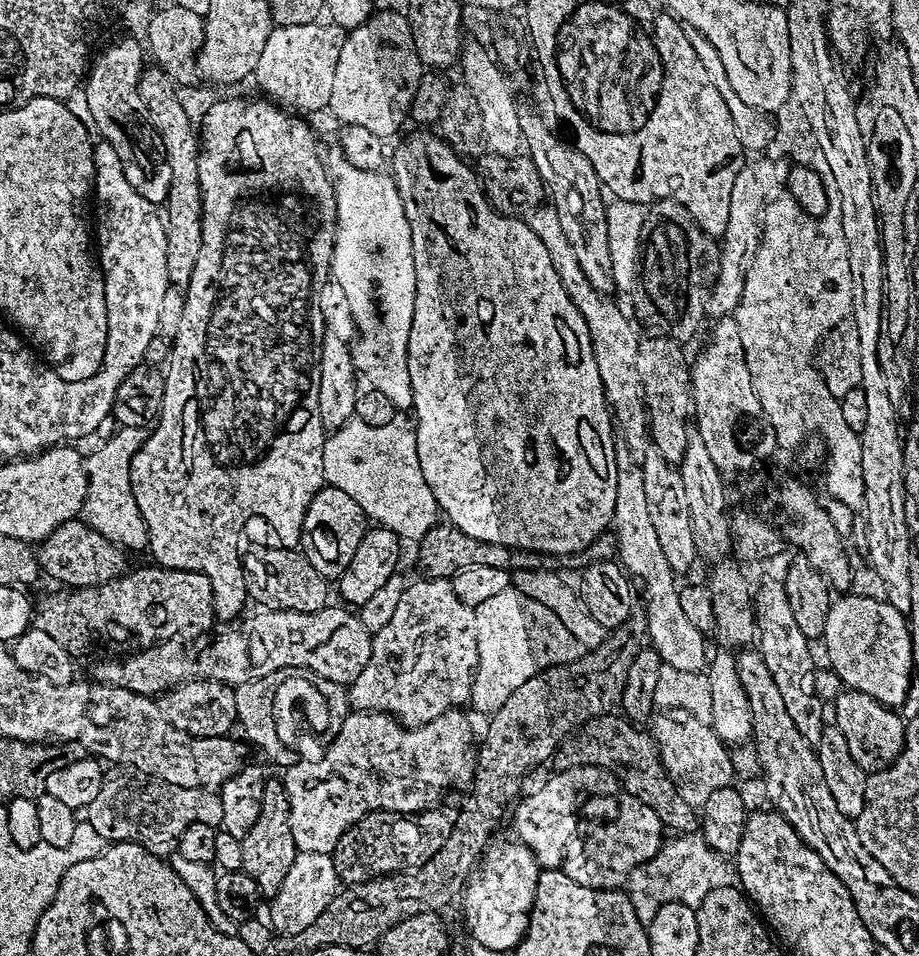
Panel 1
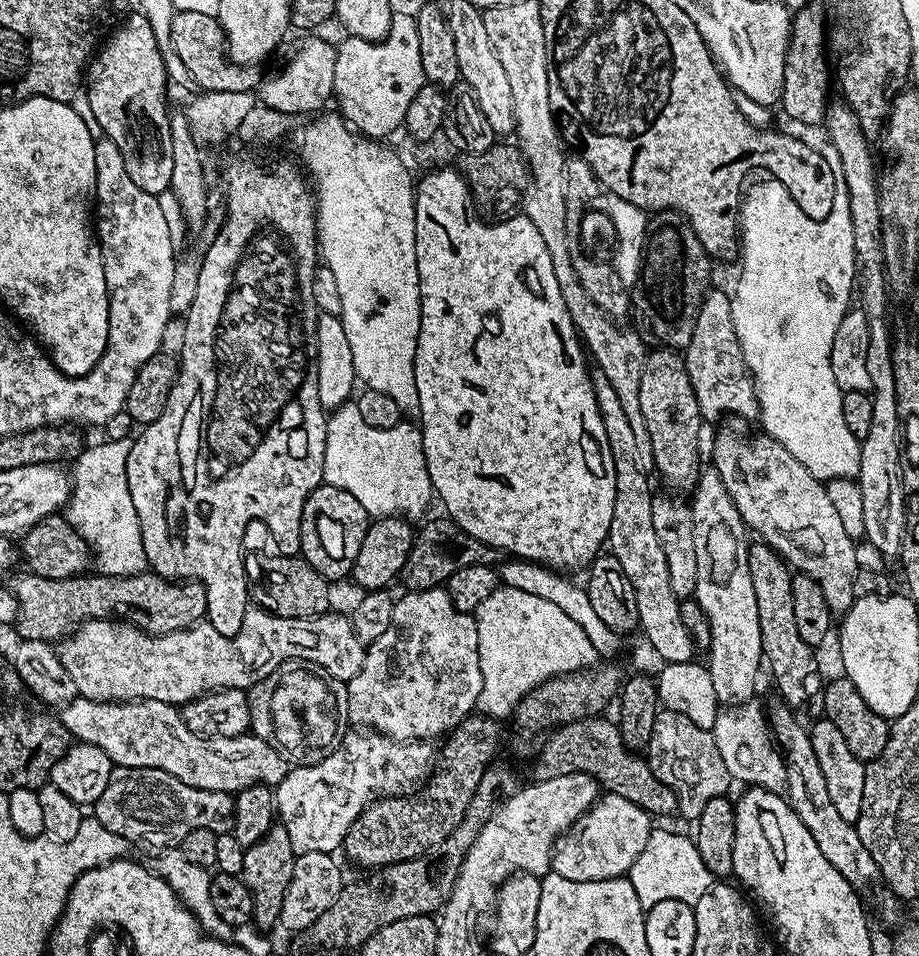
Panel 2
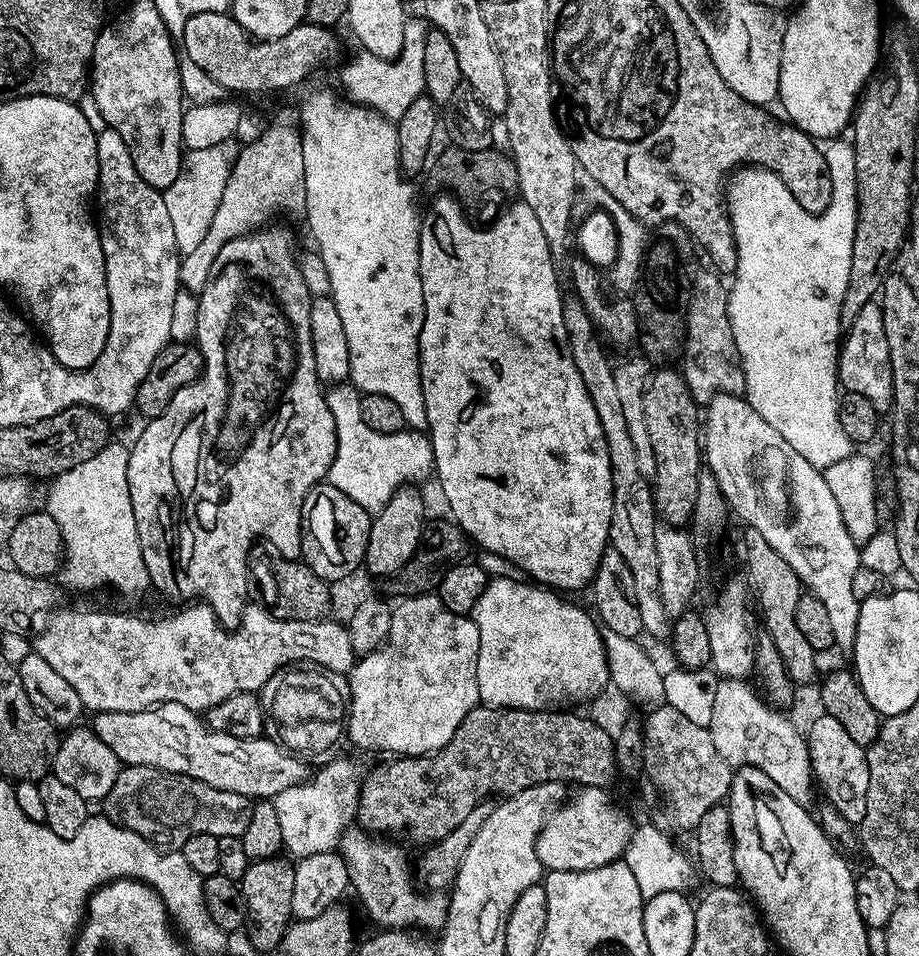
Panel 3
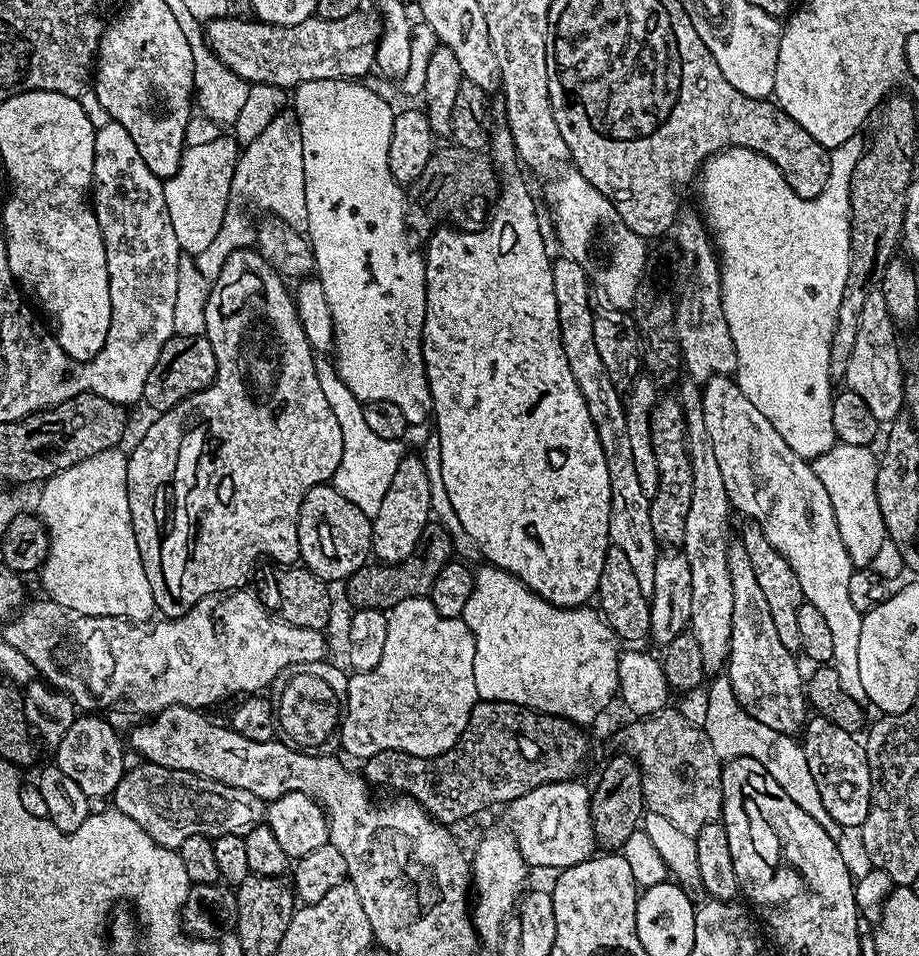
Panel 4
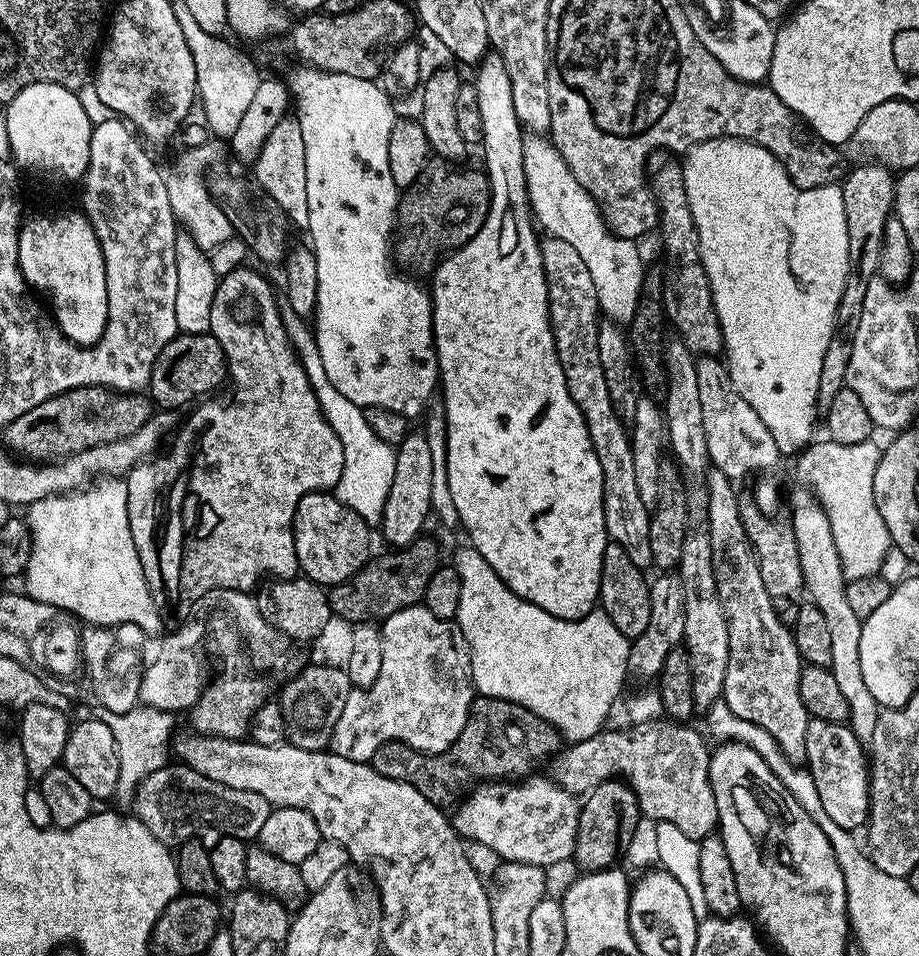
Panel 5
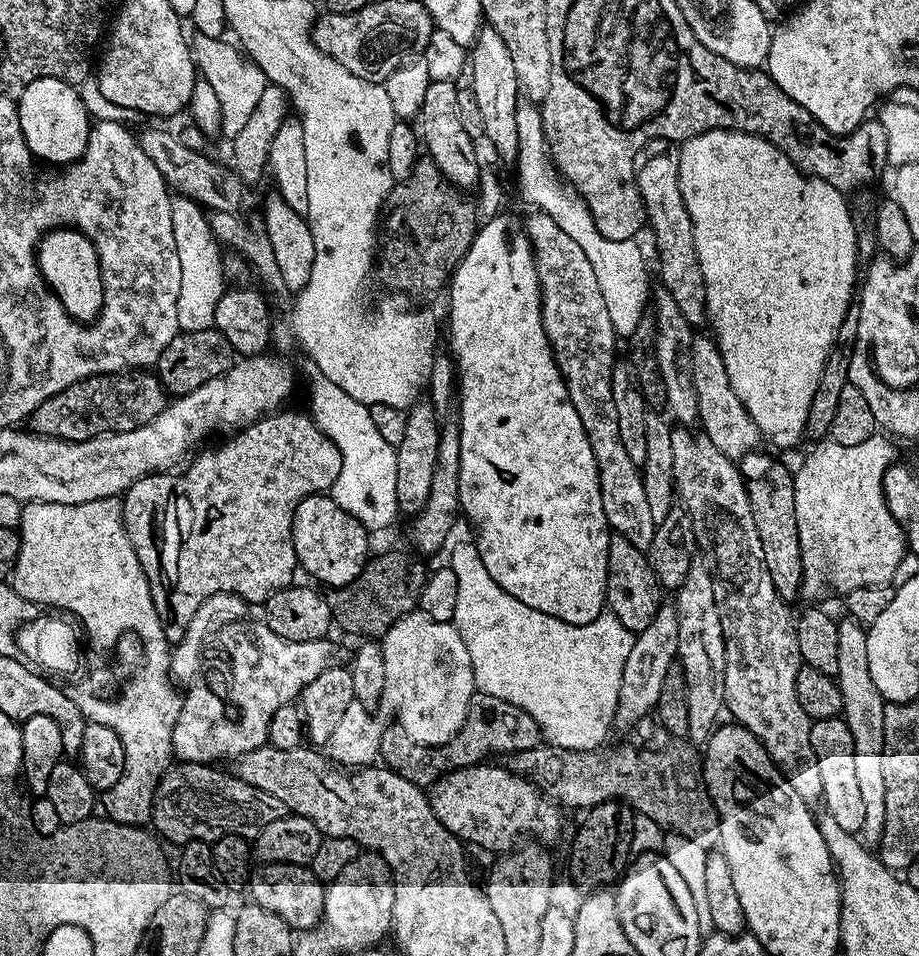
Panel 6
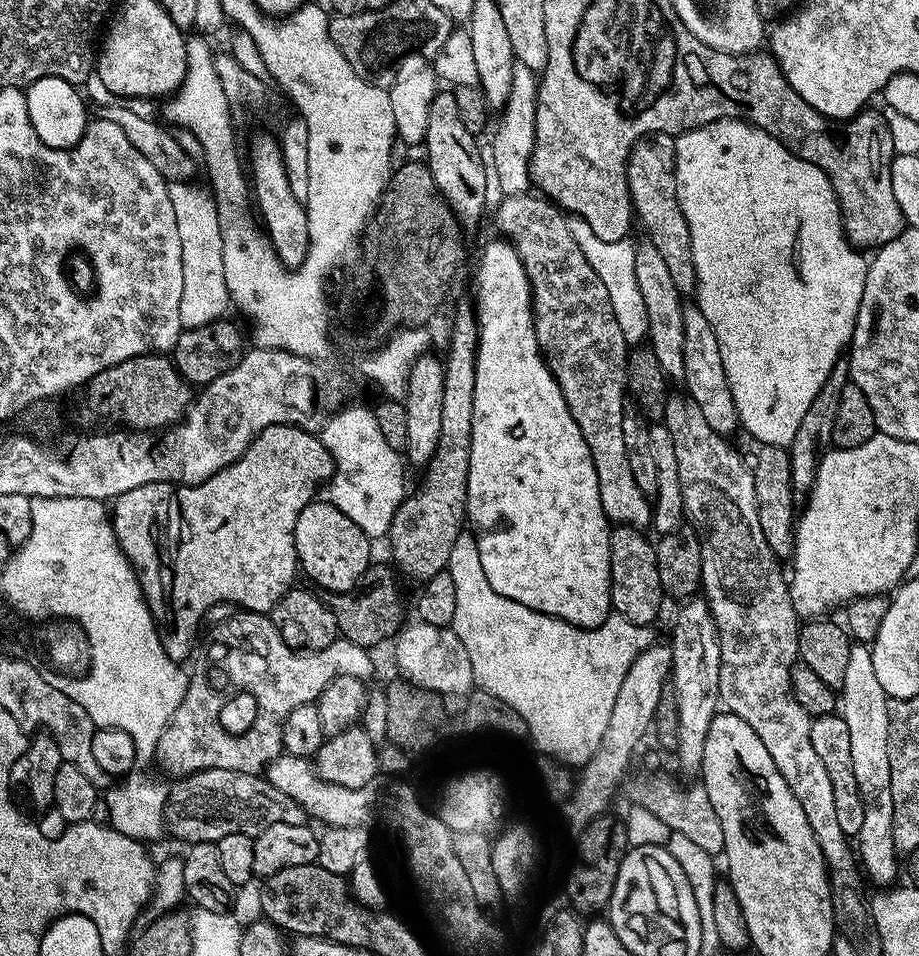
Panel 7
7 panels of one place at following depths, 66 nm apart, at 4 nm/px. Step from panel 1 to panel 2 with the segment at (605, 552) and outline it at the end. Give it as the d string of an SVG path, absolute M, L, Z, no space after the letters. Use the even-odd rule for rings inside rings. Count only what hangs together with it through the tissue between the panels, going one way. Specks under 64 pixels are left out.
M443 518L444 520L432 520L429 524L424 524L416 532L416 542L412 546L412 552L406 558L402 581L404 588L413 592L421 592L427 588L438 588L447 585L450 574L462 566L471 564L491 564L497 563L497 549L491 544L483 544L480 540L475 540L464 528L461 528L455 520Z

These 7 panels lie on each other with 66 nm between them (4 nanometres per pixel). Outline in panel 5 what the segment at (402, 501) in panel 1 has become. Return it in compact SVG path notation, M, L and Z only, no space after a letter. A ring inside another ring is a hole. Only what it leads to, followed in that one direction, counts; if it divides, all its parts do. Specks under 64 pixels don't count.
M287 291L276 292L276 305L280 308L281 318L284 319L286 334L296 350L296 355L300 358L300 364L310 378L322 414L326 422L330 422L334 434L338 434L338 442L342 442L344 465L342 478L336 483L334 494L343 504L350 506L354 514L361 516L368 525L379 525L382 510L386 506L386 494L390 494L390 481L394 478L396 453L393 445L388 444L370 428L364 417L364 409L350 402L350 398L345 398L338 390L334 390L334 382L330 382L330 378L326 376L326 366L322 366L322 354L318 350L315 331L305 317L294 314L294 306L290 306Z

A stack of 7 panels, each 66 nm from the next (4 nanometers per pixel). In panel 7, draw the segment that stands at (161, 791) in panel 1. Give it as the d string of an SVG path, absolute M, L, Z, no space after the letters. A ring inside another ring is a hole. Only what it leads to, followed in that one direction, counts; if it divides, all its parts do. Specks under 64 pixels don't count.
M202 770L189 776L179 777L169 787L168 798L163 801L163 824L178 839L188 844L211 844L218 838L226 838L226 834L246 834L255 837L266 826L274 826L278 822L290 822L290 826L305 823L306 813L290 794L282 794L273 784L261 775L234 770Z

